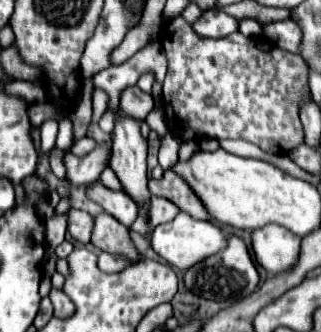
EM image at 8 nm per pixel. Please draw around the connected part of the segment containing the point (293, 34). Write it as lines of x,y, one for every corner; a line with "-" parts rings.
281,20
271,22
265,26
265,34
271,42
275,42
279,48
287,52
295,52
301,56
301,42
303,42
303,30
299,30
299,24
293,20

